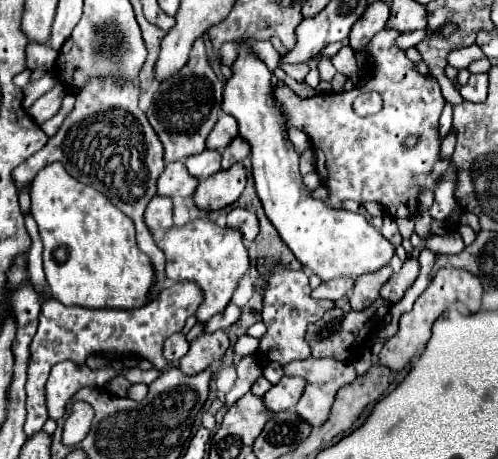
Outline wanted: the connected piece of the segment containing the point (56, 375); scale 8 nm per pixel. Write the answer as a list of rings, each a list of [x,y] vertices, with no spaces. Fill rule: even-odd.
[[[72,361],[58,363],[51,369],[49,381],[47,381],[47,409],[51,419],[59,419],[65,413],[65,407],[69,399],[81,389],[81,387],[97,387],[101,389],[109,379],[117,377],[111,367],[91,371],[87,365],[77,365]]]

